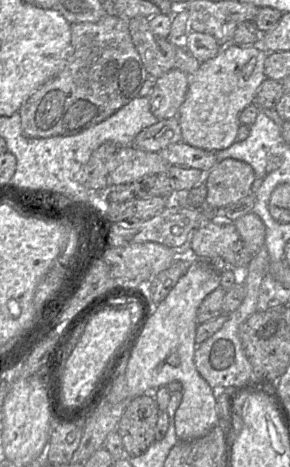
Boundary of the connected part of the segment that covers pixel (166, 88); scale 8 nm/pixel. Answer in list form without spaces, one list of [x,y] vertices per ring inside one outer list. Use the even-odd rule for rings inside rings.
[[[174,68],[155,80],[149,98],[150,110],[158,119],[177,117],[188,90],[189,76]]]

